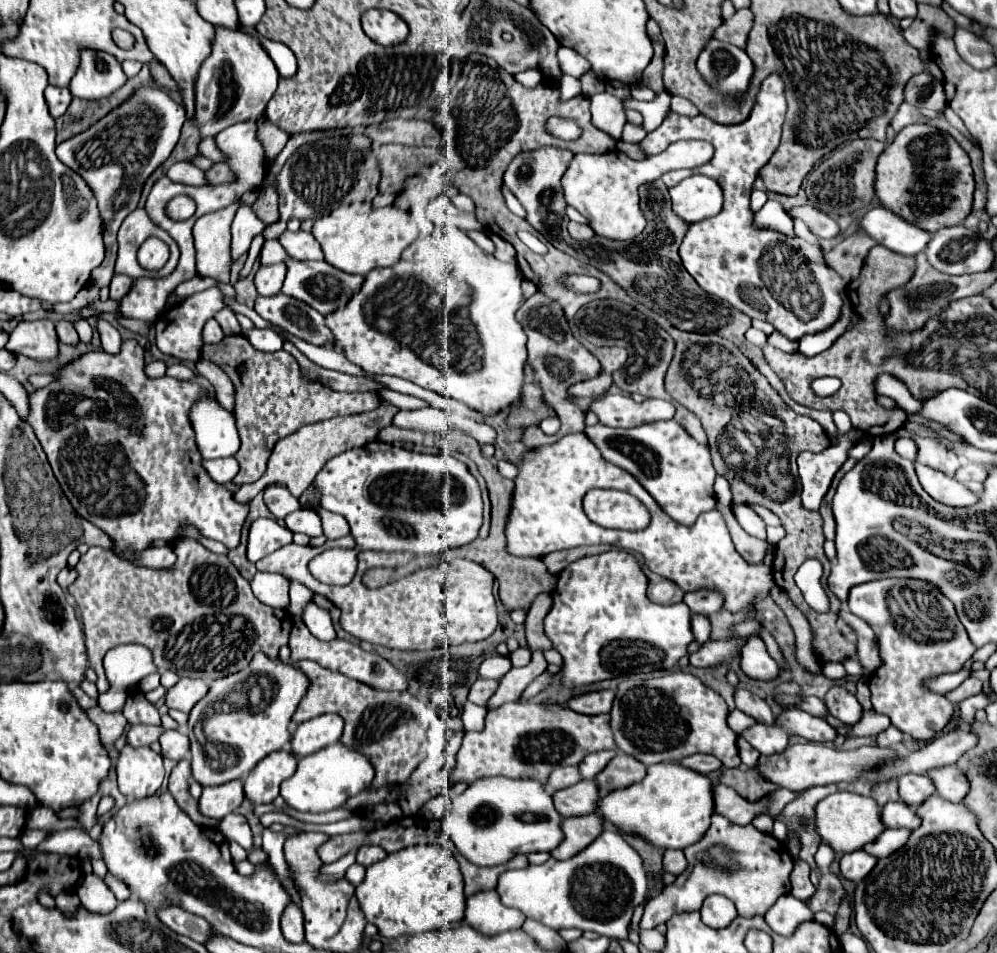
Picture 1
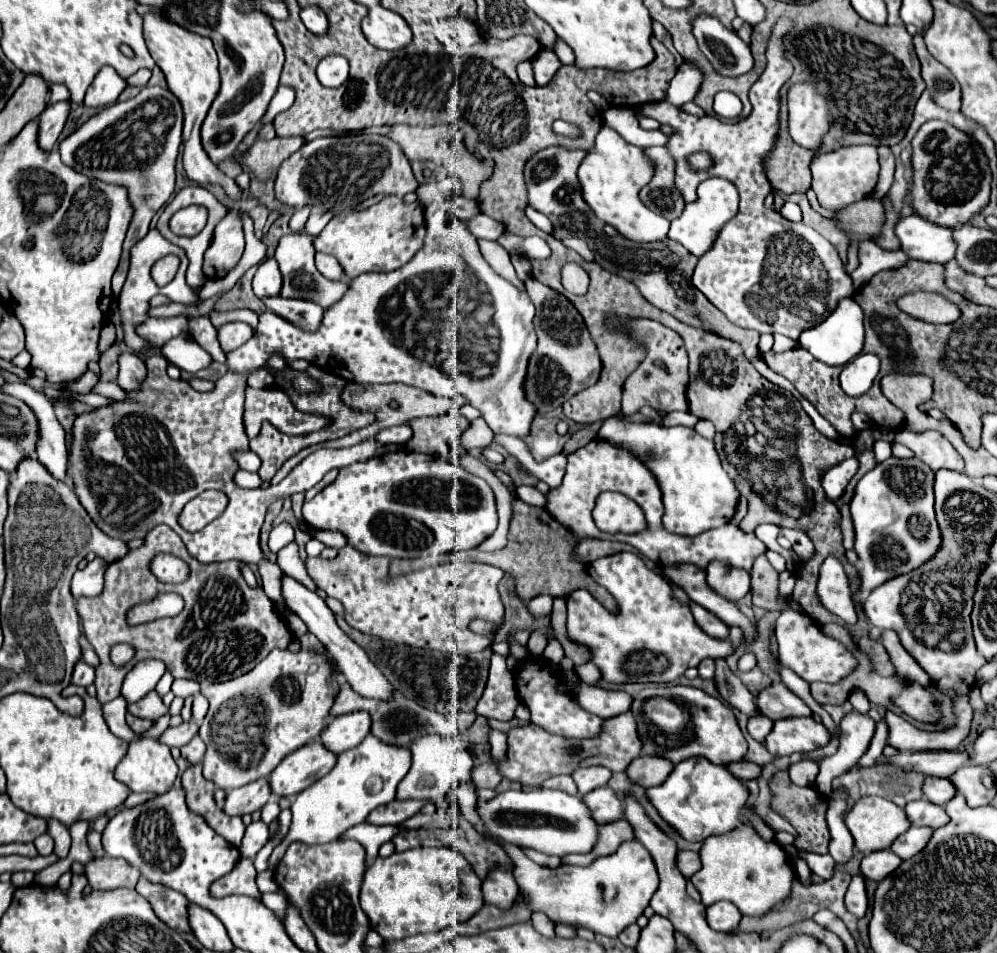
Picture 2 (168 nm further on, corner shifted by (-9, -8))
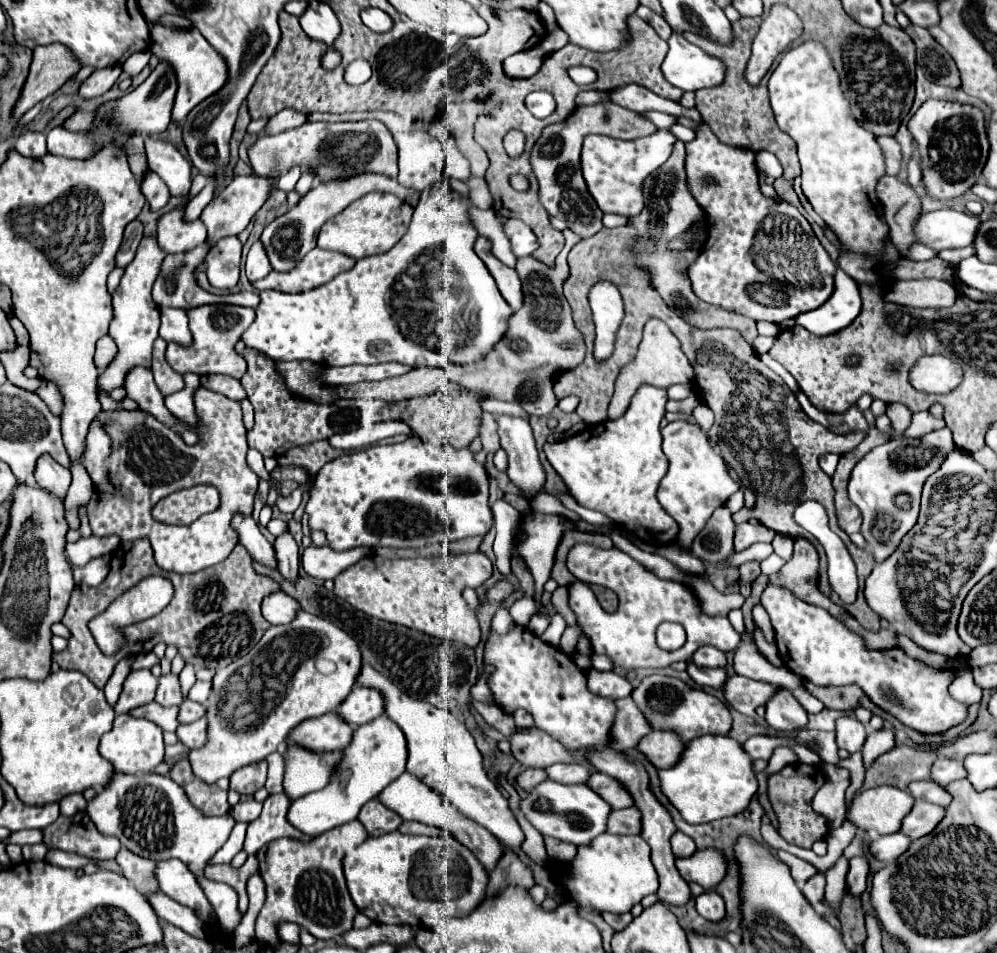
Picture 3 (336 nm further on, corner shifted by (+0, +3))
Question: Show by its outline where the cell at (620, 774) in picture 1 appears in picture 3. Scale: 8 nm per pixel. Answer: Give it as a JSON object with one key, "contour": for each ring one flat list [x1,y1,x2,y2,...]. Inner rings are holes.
{"contour":[[653,730,647,736,643,736,637,744,637,750,641,754,645,754,645,758,657,768,671,768,673,764,677,764,681,752,683,752,683,740,667,730]]}

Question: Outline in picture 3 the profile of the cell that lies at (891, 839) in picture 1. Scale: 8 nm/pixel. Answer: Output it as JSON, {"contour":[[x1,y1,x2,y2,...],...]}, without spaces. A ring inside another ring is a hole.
{"contour":[[917,800,913,810,903,818,899,832,903,832,911,840,917,840,917,838,929,834,941,822,943,816,945,816,945,808]]}

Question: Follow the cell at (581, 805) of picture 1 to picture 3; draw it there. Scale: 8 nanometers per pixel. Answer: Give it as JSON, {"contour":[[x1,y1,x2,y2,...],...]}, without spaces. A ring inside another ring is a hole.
{"contour":[[601,772,591,774,591,778,587,780,587,786,599,796,603,796,603,800,607,800,607,804,611,804,613,810,633,806,633,798,629,796,629,792,615,778,607,774,601,774]]}

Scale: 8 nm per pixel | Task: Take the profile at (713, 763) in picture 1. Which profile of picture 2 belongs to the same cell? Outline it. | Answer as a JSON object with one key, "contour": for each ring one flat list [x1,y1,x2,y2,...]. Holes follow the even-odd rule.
{"contour":[[738,761,738,763,730,763,730,765,728,765,728,769,730,769,736,777,740,777,742,781,756,779,756,777,760,777,760,773,762,773,762,767,760,767,760,765,756,765,756,763,752,763,752,761]]}

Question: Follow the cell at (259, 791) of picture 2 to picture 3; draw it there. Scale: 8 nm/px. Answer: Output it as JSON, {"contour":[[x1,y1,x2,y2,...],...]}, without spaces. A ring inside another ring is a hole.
{"contour":[[267,762,249,764,247,768,239,768,239,772,233,772,233,776,229,778,229,788,249,796,265,786,265,778,267,778]]}

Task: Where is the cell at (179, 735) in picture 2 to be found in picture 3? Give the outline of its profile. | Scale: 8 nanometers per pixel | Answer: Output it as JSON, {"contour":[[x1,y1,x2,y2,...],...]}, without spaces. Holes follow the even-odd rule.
{"contour":[[185,700,185,702,179,706,179,724,195,722,195,720,199,720,203,714,205,714,205,706,203,706,203,704]]}

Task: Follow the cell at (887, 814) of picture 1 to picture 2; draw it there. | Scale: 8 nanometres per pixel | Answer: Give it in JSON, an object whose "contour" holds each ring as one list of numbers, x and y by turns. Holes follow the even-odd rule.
{"contour":[[926,799,912,801,904,809,906,809,906,815,912,821,912,825,918,825,918,827,938,829,938,827,942,827,942,825,946,825,950,821,950,817,946,815,944,807,928,803]]}

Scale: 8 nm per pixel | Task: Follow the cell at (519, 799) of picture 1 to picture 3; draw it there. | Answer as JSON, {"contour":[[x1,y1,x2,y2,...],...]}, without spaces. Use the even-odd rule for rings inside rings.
{"contour":[[545,780,539,786,535,786,521,802,521,812,525,818,545,836,571,842,575,846,587,844,601,832,605,832,607,816,611,812,609,804,601,800,587,784,559,784,555,780]]}

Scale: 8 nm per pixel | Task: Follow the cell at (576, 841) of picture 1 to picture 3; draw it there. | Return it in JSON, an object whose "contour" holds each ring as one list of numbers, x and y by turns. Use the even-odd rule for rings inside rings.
{"contour":[[635,806,613,810,607,822,609,834,639,834,641,832,641,814]]}

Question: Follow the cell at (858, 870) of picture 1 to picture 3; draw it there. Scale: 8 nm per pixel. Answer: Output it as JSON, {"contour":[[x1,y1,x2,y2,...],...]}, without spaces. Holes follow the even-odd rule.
{"contour":[[895,832,895,834,887,834,887,836,873,840,869,844,869,852,881,862,891,862,899,858,909,848,909,844,911,840,907,836,903,836,901,832]]}

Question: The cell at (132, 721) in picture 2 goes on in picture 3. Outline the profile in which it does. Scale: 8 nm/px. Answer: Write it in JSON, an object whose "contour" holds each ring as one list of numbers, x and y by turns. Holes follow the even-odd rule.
{"contour":[[151,702,151,704,145,704,145,706,131,710,129,714,135,716,135,718,147,718,147,720,155,722,157,726,161,726,163,730,175,732,175,728,179,726,179,724,177,724,178,712,178,706,164,708,163,706,159,706,157,702]]}

